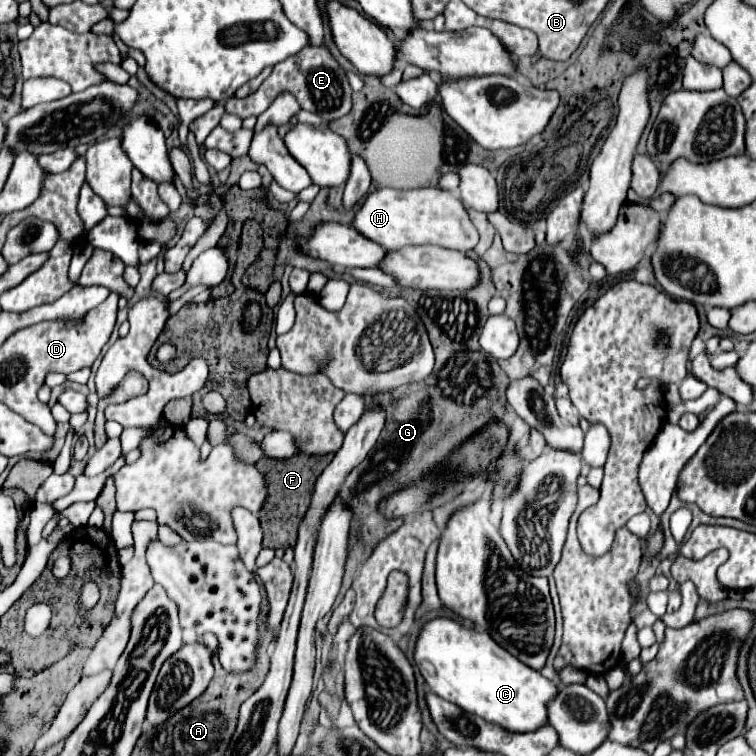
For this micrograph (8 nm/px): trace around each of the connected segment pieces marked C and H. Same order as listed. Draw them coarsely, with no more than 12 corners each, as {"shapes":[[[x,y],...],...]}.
{"shapes":[[[421,628],[427,686],[509,732],[547,722],[557,688],[489,632]],[[379,188],[351,228],[385,250],[469,252],[479,232],[455,194]]]}

